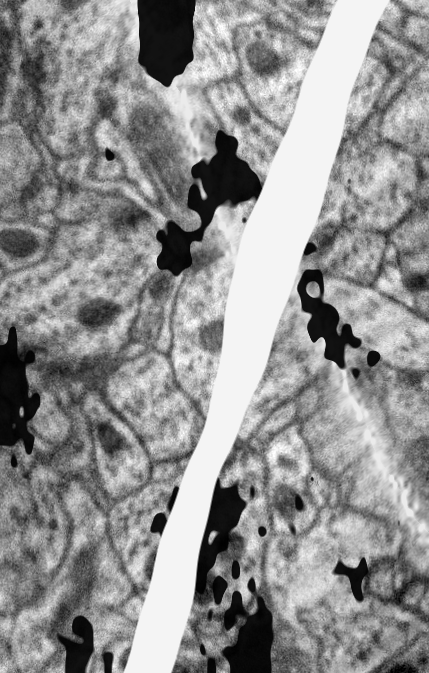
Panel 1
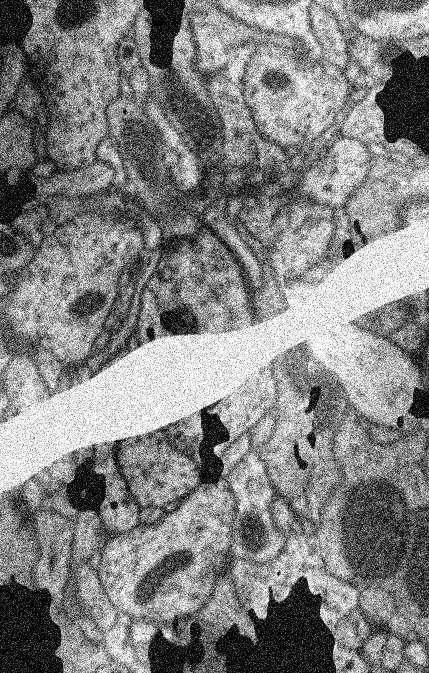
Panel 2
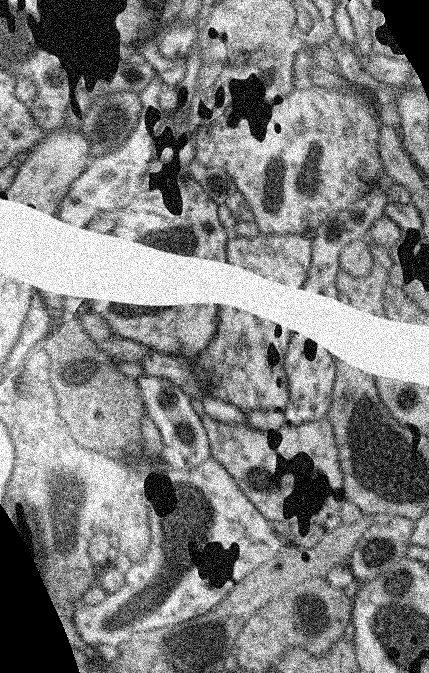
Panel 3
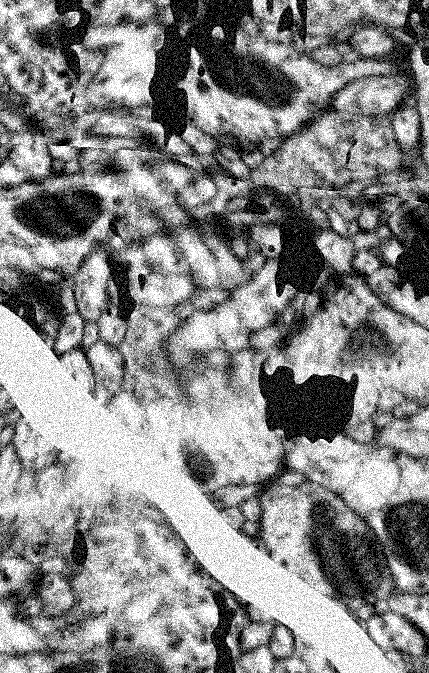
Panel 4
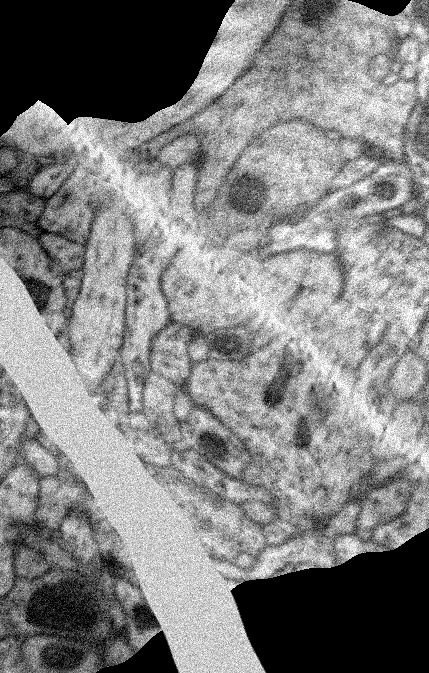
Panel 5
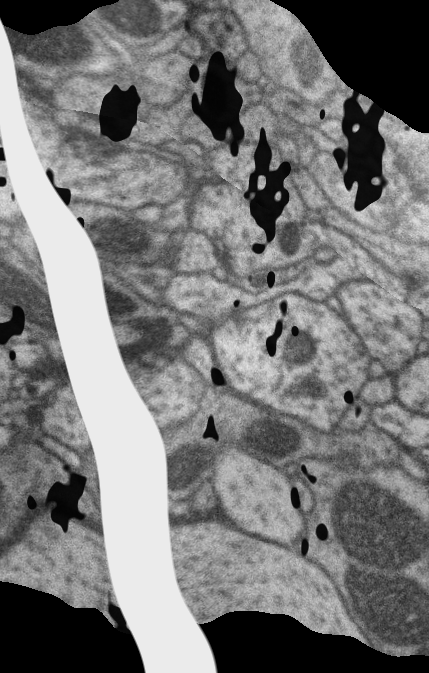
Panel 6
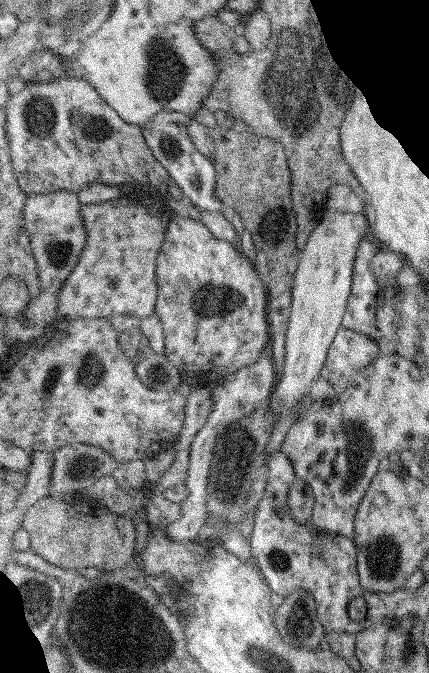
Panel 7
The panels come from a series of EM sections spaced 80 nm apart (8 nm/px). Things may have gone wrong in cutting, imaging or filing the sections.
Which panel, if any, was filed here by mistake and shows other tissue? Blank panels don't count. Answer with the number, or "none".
4

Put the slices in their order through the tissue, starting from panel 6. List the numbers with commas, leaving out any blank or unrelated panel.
6, 2, 1, 7, 3, 5

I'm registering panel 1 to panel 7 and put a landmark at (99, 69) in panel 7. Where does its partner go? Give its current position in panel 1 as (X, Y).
(271, 601)

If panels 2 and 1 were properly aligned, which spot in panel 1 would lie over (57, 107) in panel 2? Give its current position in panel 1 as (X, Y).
(52, 105)

